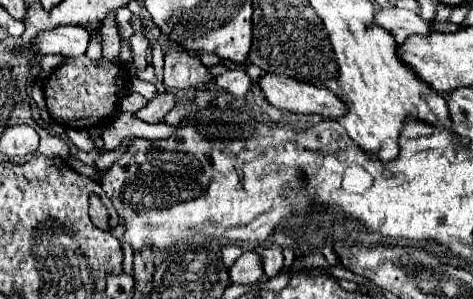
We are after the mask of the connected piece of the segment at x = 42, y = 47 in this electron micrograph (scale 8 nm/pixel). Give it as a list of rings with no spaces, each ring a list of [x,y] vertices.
[[[61,26],[37,36],[35,48],[39,54],[63,54],[63,56],[81,56],[89,46],[91,34],[79,26]]]

